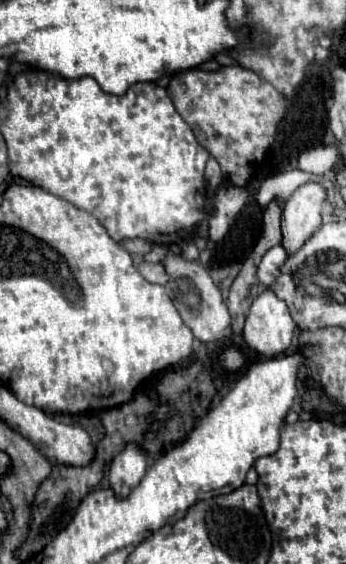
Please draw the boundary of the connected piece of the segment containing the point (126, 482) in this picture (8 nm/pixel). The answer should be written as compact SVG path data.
M126 446L126 450L114 458L114 462L110 466L108 482L110 482L112 492L116 496L124 498L132 492L134 486L138 486L138 482L144 478L144 474L146 474L144 454L140 454L140 450L136 450L136 446Z

